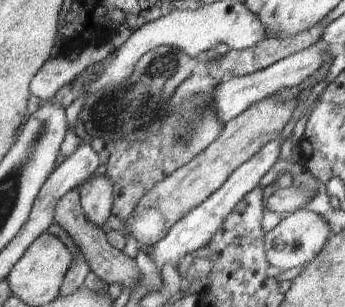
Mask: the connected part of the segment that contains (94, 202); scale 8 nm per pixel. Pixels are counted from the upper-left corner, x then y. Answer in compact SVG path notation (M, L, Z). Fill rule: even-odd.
M95 174L76 189L79 192L82 211L91 224L99 228L108 221L113 209L112 183L106 175Z

